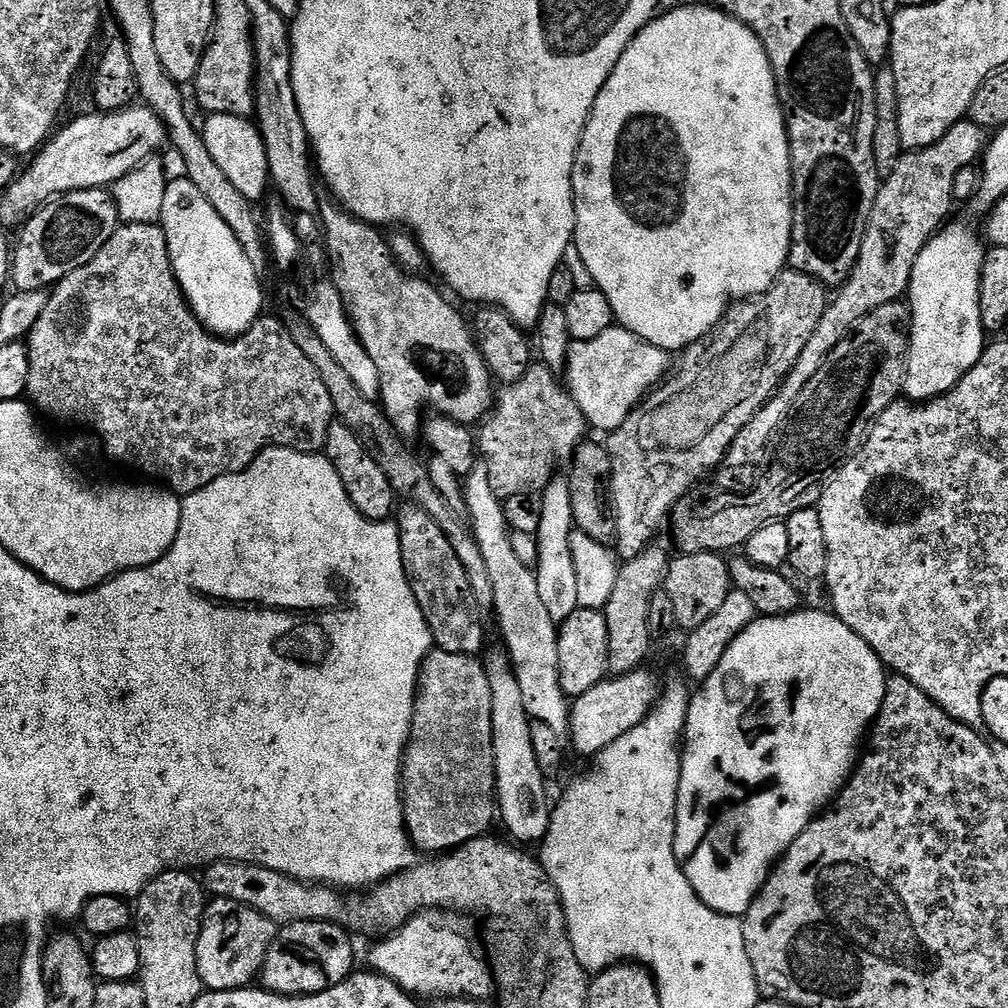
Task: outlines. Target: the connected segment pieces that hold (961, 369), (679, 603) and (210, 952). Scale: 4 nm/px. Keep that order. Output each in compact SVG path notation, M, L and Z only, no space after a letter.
M945 223L928 241L922 254L918 254L918 262L914 262L912 271L912 282L906 293L912 310L912 338L908 341L908 368L904 372L903 395L912 402L927 402L937 396L945 396L980 361L986 347L980 309L980 279L986 244L982 236L980 241L979 234L970 225L952 223Z
M699 552L698 554L676 554L668 561L668 573L664 575L662 591L674 606L677 625L681 629L693 630L713 617L733 590L728 560L719 552Z
M213 899L205 907L204 920L198 934L198 974L209 992L229 992L235 988L249 987L259 977L264 967L264 940L266 921L233 900Z

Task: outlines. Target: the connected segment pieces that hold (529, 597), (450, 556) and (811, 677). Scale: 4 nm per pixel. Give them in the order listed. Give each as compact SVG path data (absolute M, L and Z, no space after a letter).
M482 466L473 468L471 474L463 481L462 491L467 519L476 536L478 550L482 550L482 558L486 561L486 571L490 574L490 586L494 586L494 615L500 622L500 632L504 635L503 647L508 653L512 671L518 678L518 686L522 689L522 698L519 703L526 706L532 720L546 722L546 726L554 729L554 734L562 738L567 737L570 700L564 691L560 670L560 633L557 624L550 618L542 597L538 595L535 571L522 566L522 561L514 554L514 546L510 546L512 532L506 522L502 501L494 494L494 490L490 490L488 471Z
M408 502L404 506L398 519L402 562L410 590L414 590L414 598L418 598L432 632L432 643L450 654L479 657L485 651L484 628L480 625L482 609L474 598L474 590L470 590L466 570L462 570L462 562L458 562L458 554L454 554L454 546L450 546L442 526L431 523L426 510L418 505Z
M797 610L789 616L765 616L756 618L745 626L732 642L714 672L695 689L688 704L688 717L684 727L682 755L680 757L680 785L676 803L676 837L674 850L680 869L686 874L690 886L710 906L710 910L727 916L743 917L754 898L768 880L768 873L776 867L784 851L806 830L810 821L816 819L840 795L840 789L848 783L861 755L860 743L872 728L883 702L886 669L876 651L869 646L846 622L842 622L831 611L804 612Z

